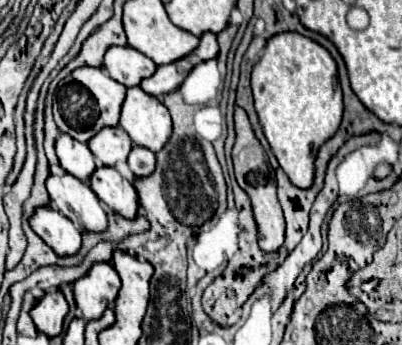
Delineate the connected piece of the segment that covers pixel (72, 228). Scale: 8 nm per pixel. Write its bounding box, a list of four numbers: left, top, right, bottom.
[29,206,81,254]

